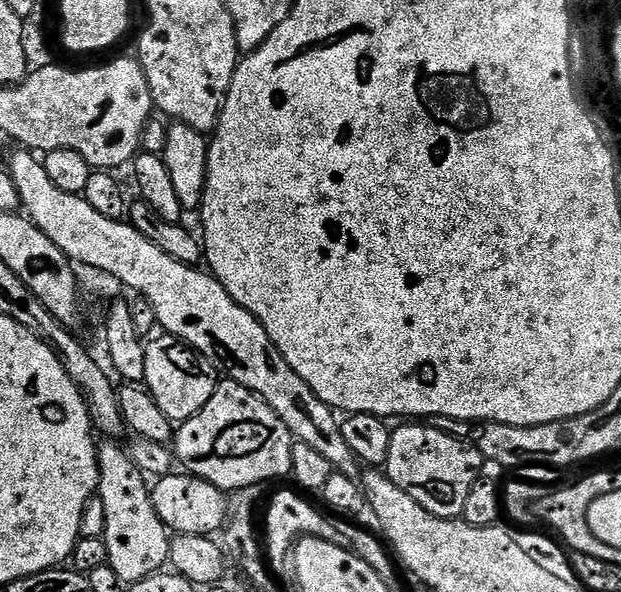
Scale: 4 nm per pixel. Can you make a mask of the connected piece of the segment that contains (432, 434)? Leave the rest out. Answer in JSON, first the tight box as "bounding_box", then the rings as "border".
{"bounding_box":[384,423,484,519],"border":[[[402,423],[390,434],[388,459],[384,472],[408,491],[424,511],[437,517],[458,519],[462,517],[464,503],[468,503],[468,491],[478,480],[484,466],[484,458],[477,444],[461,441],[454,433],[445,433],[430,423]]]}

